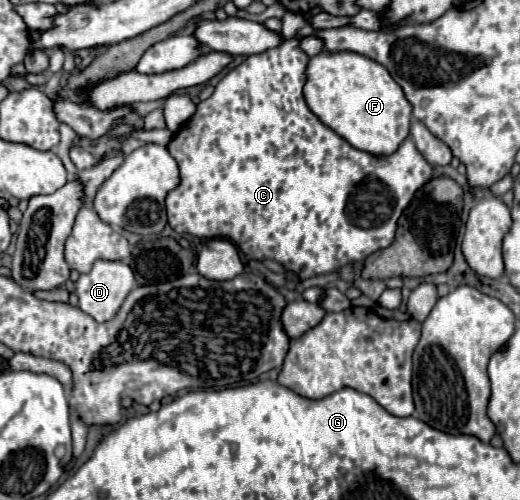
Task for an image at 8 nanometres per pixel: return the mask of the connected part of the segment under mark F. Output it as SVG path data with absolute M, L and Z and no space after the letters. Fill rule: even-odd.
M320 52L308 62L308 82L304 86L308 108L336 134L340 134L354 148L388 156L410 134L412 104L406 100L402 88L394 82L390 72L356 52Z

